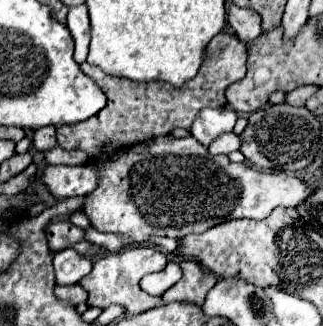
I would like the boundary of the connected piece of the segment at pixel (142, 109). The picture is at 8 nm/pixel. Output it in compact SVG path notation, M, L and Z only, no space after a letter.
M218 33L206 47L204 61L202 61L198 75L192 77L182 87L174 87L164 81L140 83L140 81L132 81L132 79L124 79L124 77L112 77L112 75L106 75L100 67L84 63L84 65L80 65L82 71L90 79L94 79L96 85L106 93L108 105L86 121L58 127L58 131L56 131L58 145L62 149L80 149L86 155L94 157L94 153L100 151L104 143L114 143L120 147L120 145L140 143L146 137L168 135L176 127L190 129L200 107L224 107L226 105L224 89L230 83L244 77L246 55L248 53L246 53L244 41L240 41L232 33Z

